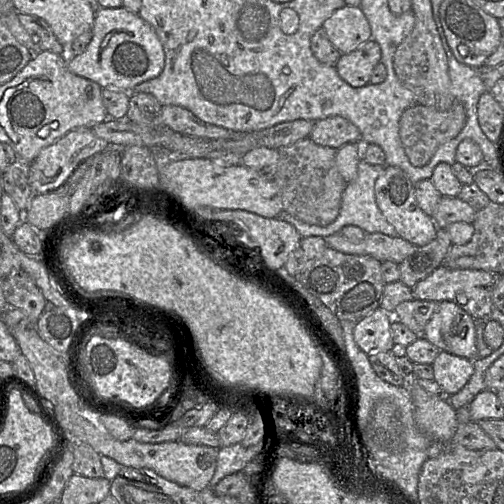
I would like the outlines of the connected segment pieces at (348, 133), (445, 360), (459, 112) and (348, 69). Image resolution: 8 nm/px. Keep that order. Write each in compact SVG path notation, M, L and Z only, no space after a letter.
M341 116L314 122L309 138L318 145L339 149L348 143L362 143L358 128Z
M440 351L431 364L434 380L448 394L457 393L474 372L473 360Z
M456 101L449 110L443 112L420 104L406 109L399 121L399 136L410 163L416 167L425 166L440 145L458 136L465 122L465 108Z
M370 39L358 49L342 54L335 64L342 80L352 87L369 84L374 67L381 60L381 49L377 42Z

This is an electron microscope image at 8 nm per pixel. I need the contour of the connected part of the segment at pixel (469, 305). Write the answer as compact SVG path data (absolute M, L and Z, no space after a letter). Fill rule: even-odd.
M439 266L430 275L419 281L413 288L414 300L450 301L457 304L475 320L487 320L494 309L492 290L497 282L497 275L485 270L450 269Z

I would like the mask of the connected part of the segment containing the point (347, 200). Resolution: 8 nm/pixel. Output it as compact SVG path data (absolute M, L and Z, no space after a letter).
M361 159L358 163L356 177L353 181L347 183L347 186L342 194L340 211L337 218L326 226L306 223L284 210L282 210L279 215L274 218L279 218L293 225L302 238L311 236L322 236L326 238L333 234L339 233L343 227L348 225L357 226L364 230L366 234L379 232L391 237L397 237L398 235L395 228L385 219L382 212L378 208L375 199L375 182L384 169L385 166L371 165Z

